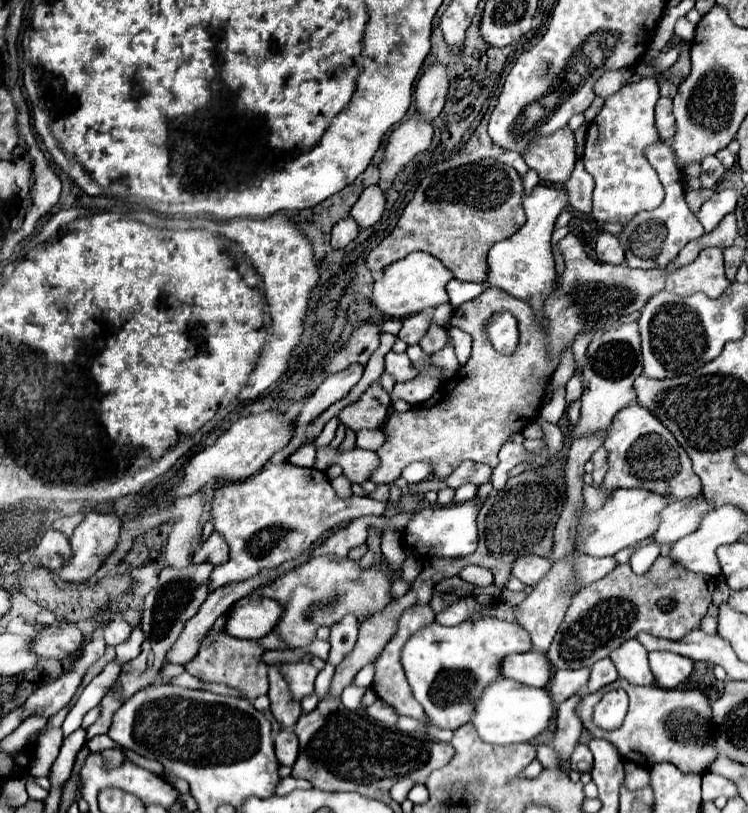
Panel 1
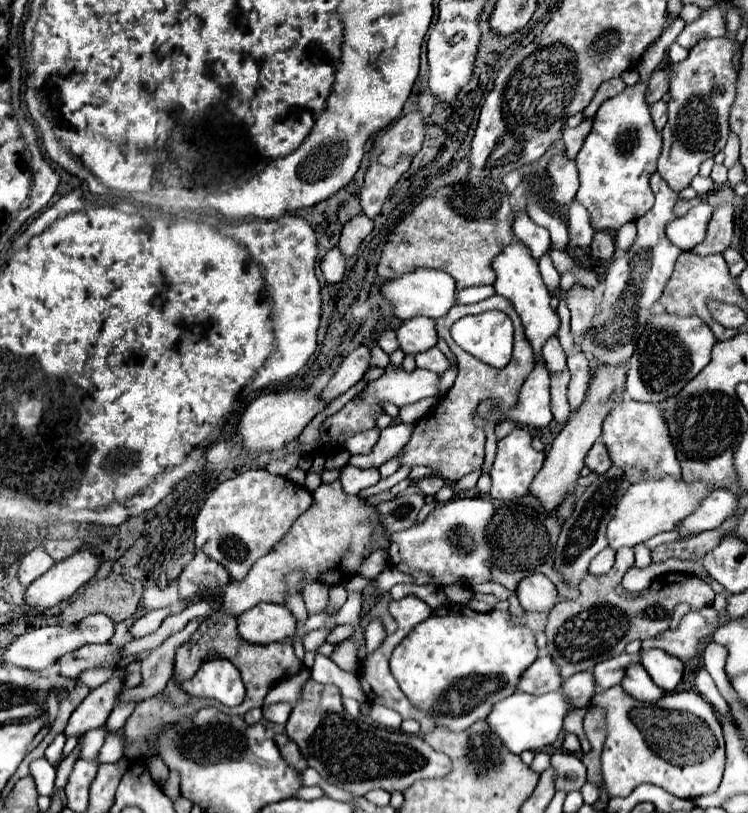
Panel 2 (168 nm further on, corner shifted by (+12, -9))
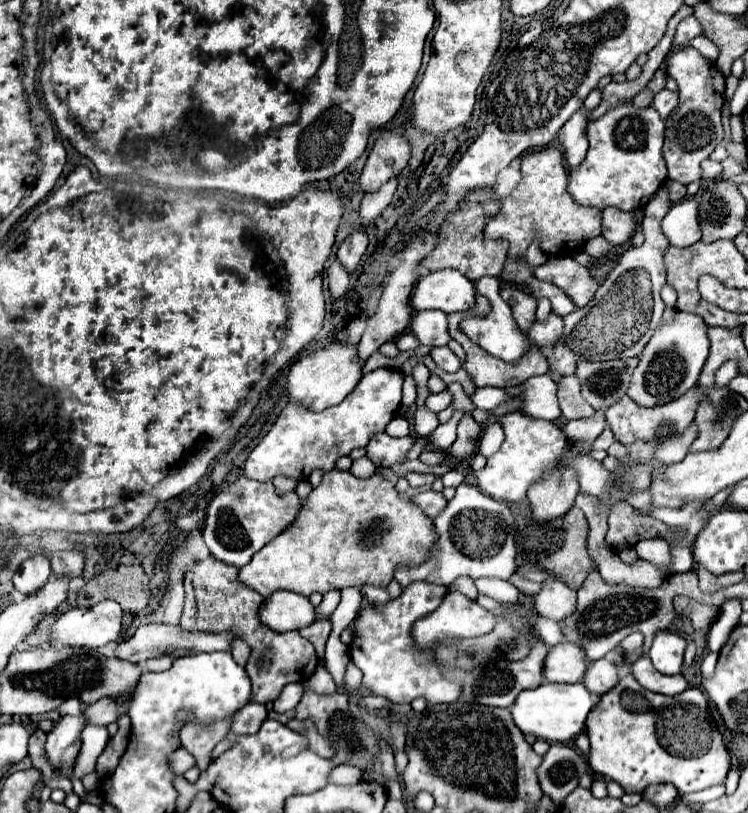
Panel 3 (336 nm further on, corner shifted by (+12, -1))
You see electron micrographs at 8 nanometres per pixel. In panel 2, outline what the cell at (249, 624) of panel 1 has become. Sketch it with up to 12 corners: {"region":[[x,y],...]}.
{"region":[[258,604],[236,616],[244,642],[282,642],[296,620],[282,604]]}

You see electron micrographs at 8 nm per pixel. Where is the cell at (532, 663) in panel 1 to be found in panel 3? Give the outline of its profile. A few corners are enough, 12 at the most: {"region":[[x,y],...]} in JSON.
{"region":[[576,642],[548,650],[544,680],[582,682],[588,668]]}

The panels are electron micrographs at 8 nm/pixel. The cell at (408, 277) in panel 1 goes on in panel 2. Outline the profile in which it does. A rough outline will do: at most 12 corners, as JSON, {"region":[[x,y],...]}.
{"region":[[412,270],[380,288],[392,316],[440,318],[456,284],[444,270]]}

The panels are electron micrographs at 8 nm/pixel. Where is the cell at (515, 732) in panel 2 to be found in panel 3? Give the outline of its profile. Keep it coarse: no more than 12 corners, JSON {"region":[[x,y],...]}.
{"region":[[544,682],[510,712],[524,734],[570,742],[600,694]]}

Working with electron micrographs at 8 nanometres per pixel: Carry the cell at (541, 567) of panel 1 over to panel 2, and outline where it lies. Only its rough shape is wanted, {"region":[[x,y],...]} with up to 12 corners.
{"region":[[544,574],[520,580],[524,610],[550,610],[558,590]]}

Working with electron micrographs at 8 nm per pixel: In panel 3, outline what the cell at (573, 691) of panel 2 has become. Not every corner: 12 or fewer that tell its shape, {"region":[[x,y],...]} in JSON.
{"region":[[608,658],[588,666],[582,684],[606,694],[618,684],[620,672]]}

